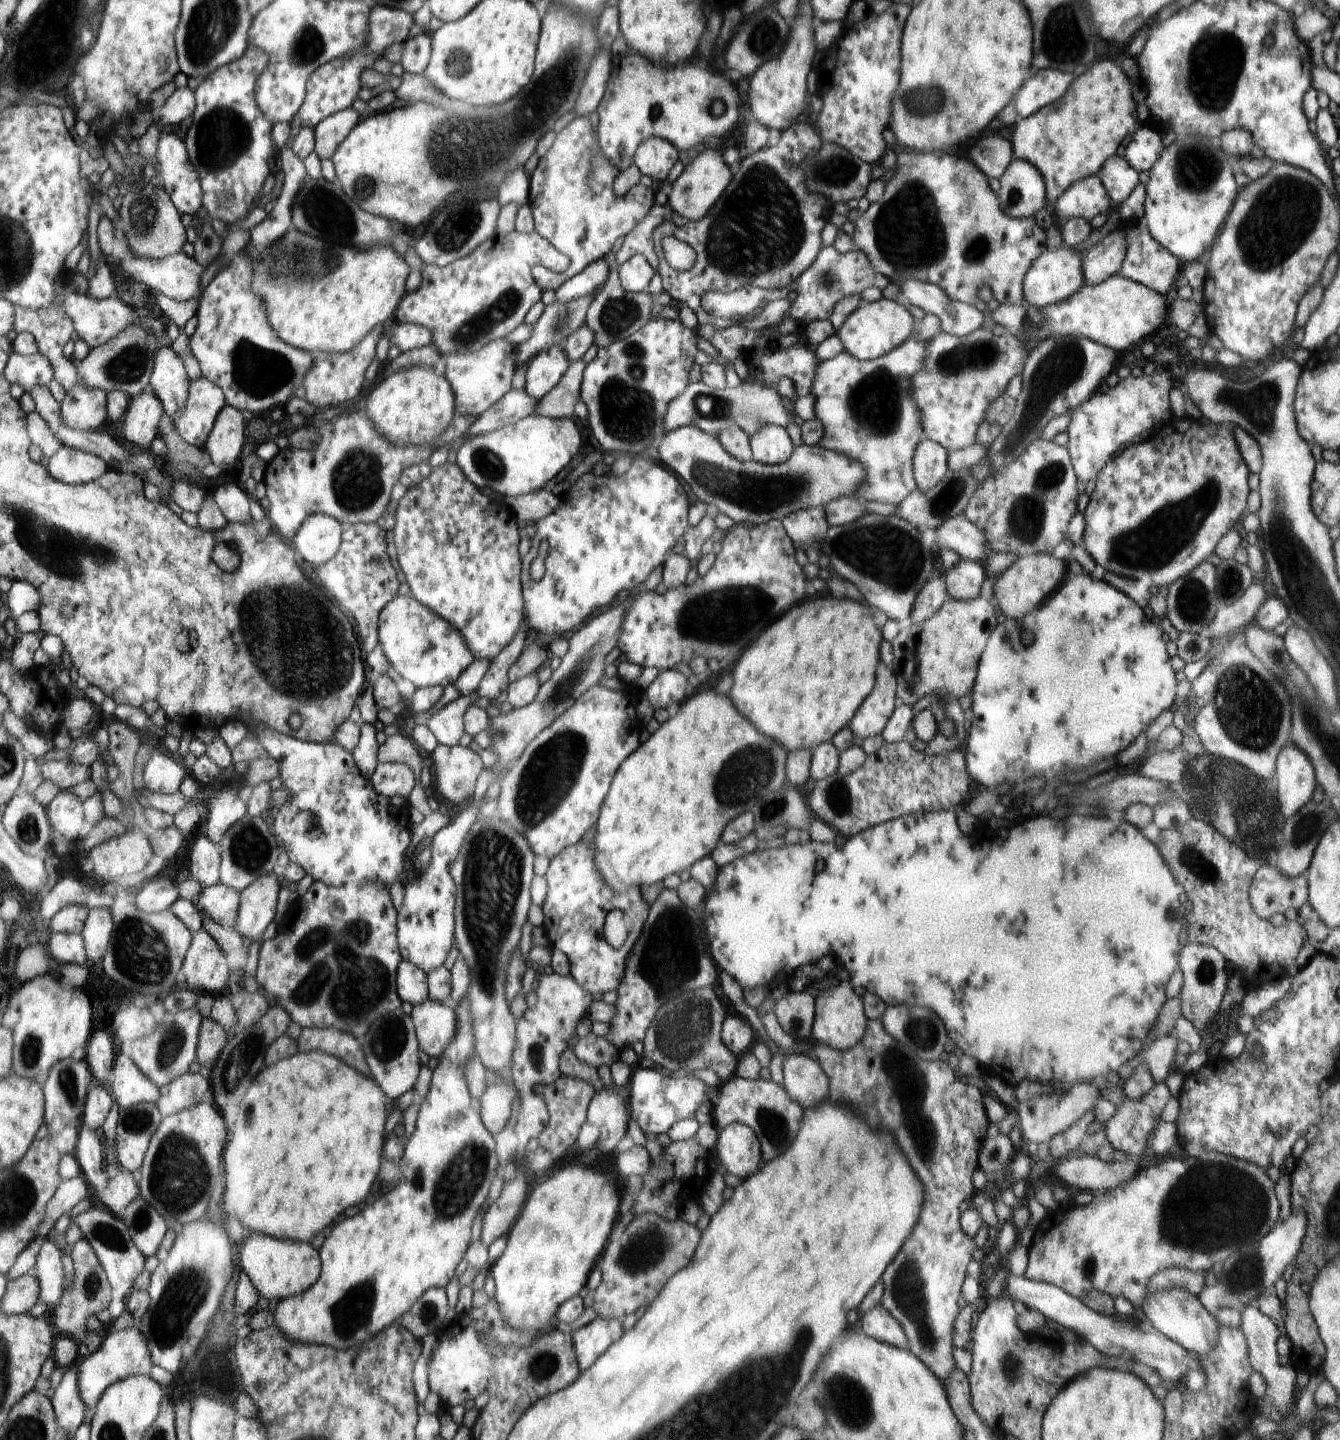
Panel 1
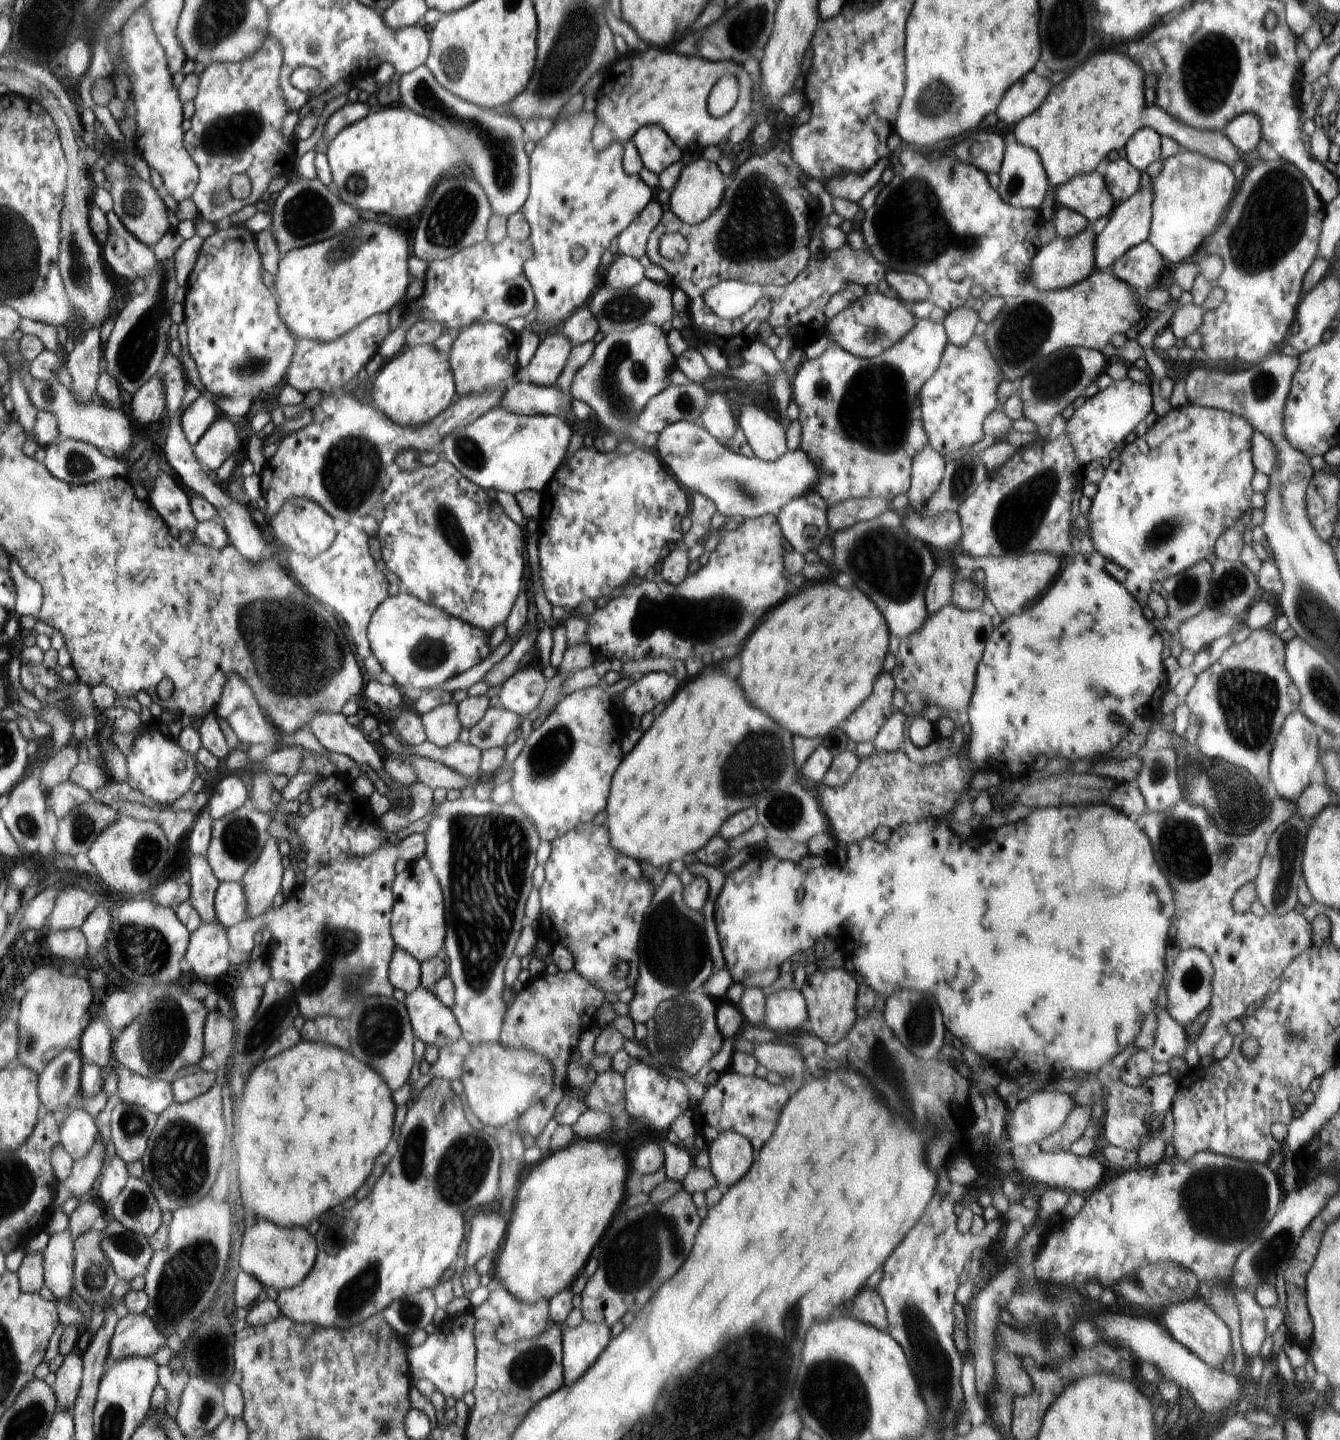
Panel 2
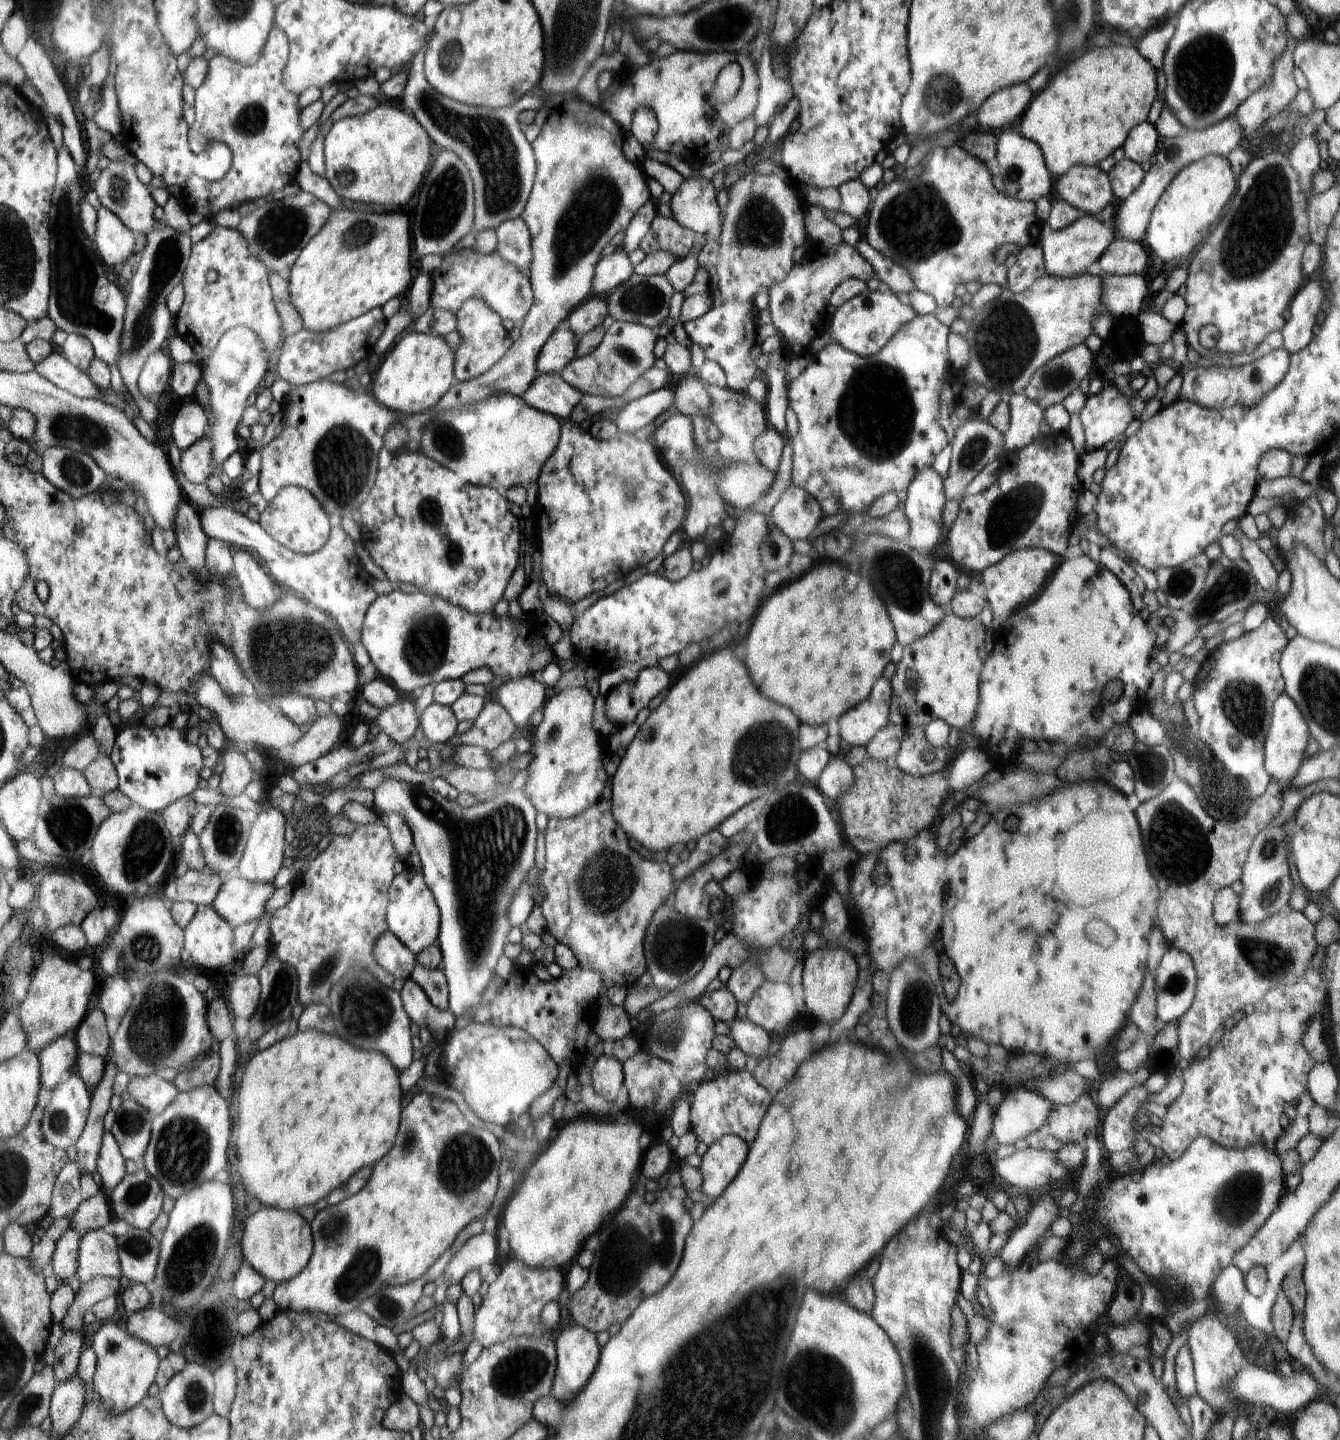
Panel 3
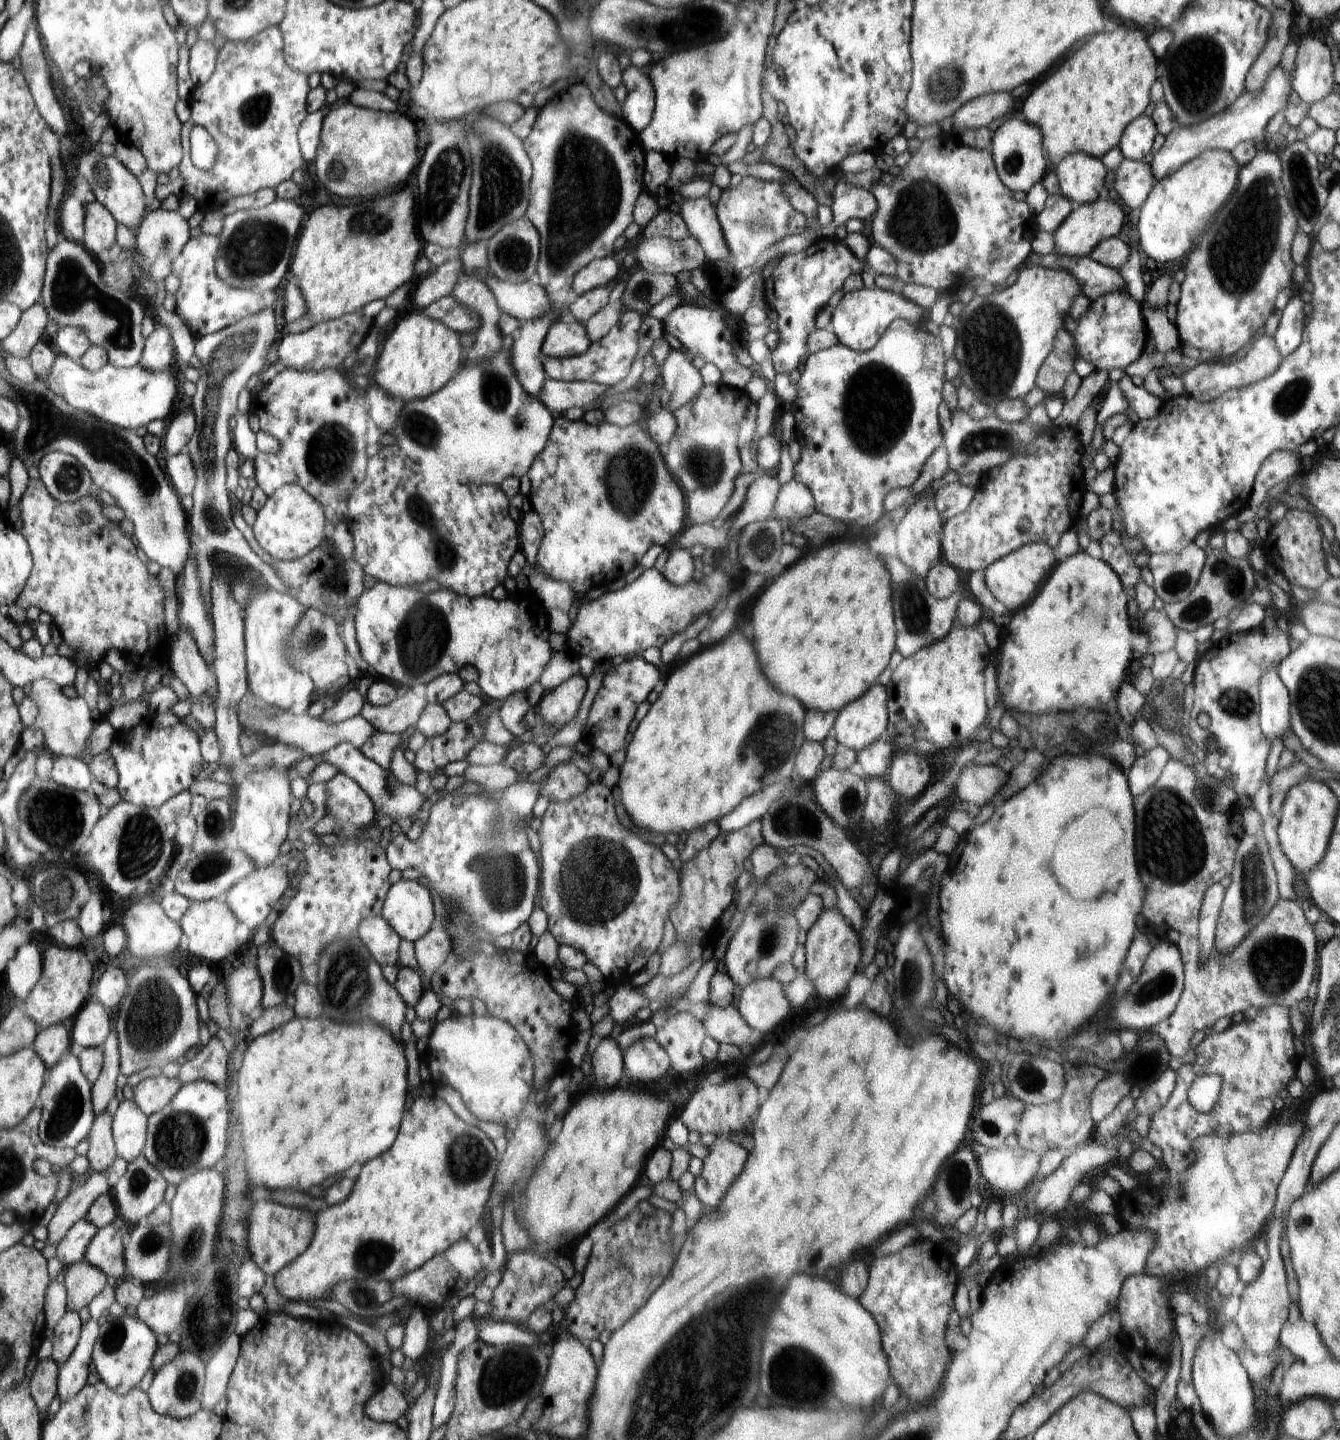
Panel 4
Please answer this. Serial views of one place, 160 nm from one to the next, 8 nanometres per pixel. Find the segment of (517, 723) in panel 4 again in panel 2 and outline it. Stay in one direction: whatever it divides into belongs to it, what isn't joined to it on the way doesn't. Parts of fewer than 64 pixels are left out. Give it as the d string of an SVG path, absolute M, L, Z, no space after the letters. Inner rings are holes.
M524 667L501 686L497 705L523 718L538 709L548 681L540 670Z

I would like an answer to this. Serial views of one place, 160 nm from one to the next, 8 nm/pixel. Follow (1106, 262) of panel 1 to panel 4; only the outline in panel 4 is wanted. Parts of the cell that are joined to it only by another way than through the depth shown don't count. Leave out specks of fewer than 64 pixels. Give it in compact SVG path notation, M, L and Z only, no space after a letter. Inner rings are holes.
M1278 65L1264 83L1263 90L1255 94L1244 91L1226 110L1215 114L1209 119L1203 120L1196 126L1176 128L1165 136L1165 142L1158 152L1153 154L1150 163L1155 182L1160 182L1164 177L1170 176L1179 168L1182 168L1189 160L1196 158L1202 151L1222 149L1231 151L1242 141L1264 140L1266 126L1276 112L1284 110L1287 106L1288 96L1291 89L1291 78L1288 73Z

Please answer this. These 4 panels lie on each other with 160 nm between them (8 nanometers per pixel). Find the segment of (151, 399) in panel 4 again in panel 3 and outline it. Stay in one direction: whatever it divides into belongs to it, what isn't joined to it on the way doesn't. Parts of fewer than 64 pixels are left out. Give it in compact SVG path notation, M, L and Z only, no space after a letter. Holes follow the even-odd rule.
M53 352L49 357L46 357L46 360L37 364L37 371L42 376L48 377L48 380L54 384L76 393L82 398L102 399L122 410L128 403L112 388L101 389L88 373L78 369L66 355L62 356L60 352Z

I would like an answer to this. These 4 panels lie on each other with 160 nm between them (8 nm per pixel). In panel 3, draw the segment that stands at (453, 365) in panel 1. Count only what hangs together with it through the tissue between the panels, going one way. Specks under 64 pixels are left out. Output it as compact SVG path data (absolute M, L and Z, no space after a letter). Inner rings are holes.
M469 298L459 308L456 315L458 320L455 330L460 334L461 341L458 348L454 350L454 369L456 382L461 383L486 374L507 354L506 338L508 338L508 332L506 332L505 324L500 320L501 316L477 298Z

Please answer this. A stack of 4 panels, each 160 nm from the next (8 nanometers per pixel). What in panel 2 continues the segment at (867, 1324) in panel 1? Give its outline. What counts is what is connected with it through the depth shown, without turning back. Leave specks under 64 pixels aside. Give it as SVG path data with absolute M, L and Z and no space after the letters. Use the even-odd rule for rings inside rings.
M864 1288L853 1301L852 1317L863 1321L864 1324L876 1326L887 1332L888 1320L886 1306L880 1294L874 1288Z

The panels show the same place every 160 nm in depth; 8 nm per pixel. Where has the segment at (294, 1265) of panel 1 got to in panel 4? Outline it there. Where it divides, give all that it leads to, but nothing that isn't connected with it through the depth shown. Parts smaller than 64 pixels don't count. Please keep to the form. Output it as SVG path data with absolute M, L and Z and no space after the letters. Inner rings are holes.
M268 1202L264 1210L252 1210L249 1221L251 1260L265 1274L276 1276L311 1246L316 1228L316 1213L305 1208L290 1208L290 1206Z

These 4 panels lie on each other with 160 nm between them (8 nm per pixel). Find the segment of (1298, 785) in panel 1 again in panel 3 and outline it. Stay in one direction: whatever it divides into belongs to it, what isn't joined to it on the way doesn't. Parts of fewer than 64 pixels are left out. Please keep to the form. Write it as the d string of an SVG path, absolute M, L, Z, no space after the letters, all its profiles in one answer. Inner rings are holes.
M1285 692L1274 701L1272 710L1270 728L1263 752L1265 769L1272 779L1288 786L1300 770L1302 762L1306 760L1304 752L1310 742L1309 728L1300 709Z

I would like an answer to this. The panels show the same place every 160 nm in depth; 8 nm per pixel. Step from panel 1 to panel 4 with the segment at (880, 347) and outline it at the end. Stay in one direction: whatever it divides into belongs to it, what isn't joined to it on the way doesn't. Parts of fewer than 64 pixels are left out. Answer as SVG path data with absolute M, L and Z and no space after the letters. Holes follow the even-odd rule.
M880 287L853 290L844 293L831 317L830 329L843 345L856 351L867 351L875 346L883 336L883 332L898 319L909 323L918 323L924 314L923 306L904 298L901 294L880 290Z

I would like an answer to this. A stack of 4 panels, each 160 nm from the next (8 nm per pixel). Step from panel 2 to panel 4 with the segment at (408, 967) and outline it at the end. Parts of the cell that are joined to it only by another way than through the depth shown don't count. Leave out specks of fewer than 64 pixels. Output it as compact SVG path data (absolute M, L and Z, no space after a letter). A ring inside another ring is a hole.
M366 917L359 924L359 939L365 944L372 958L382 967L400 964L399 946L401 938L384 920L384 917Z

